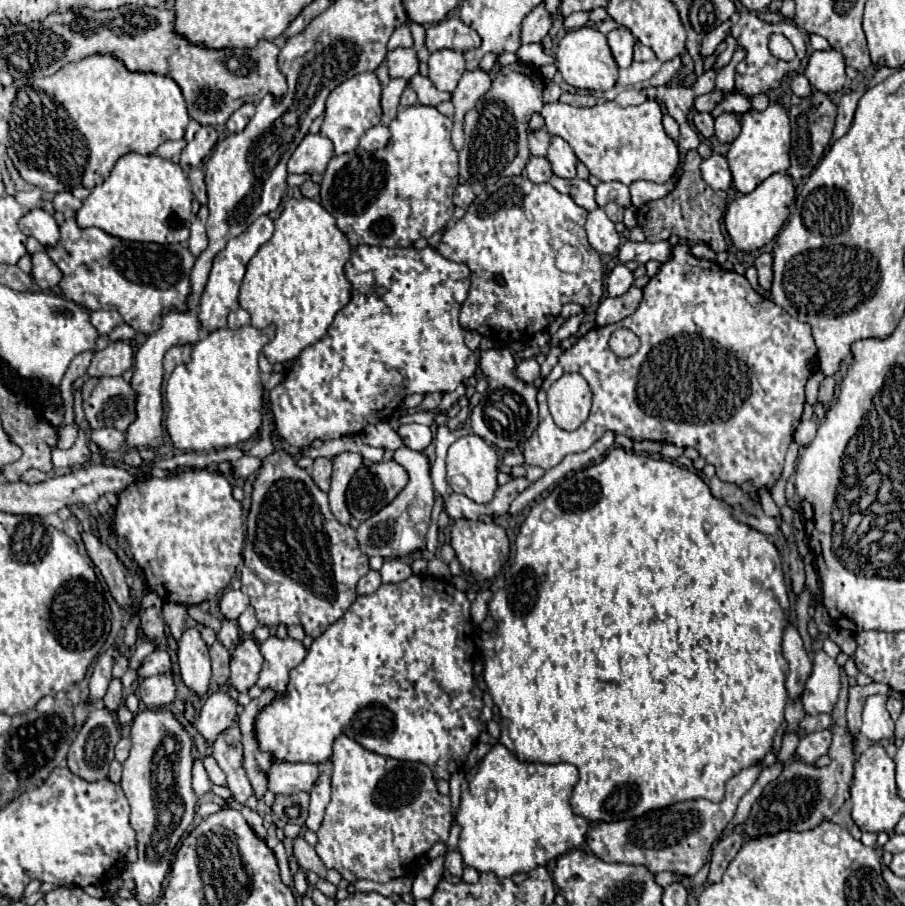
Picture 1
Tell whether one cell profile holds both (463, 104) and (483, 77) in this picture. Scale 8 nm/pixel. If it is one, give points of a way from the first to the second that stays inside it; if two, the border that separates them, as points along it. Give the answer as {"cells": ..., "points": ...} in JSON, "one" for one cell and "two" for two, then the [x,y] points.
{"cells":"one","points":[[466,104]]}

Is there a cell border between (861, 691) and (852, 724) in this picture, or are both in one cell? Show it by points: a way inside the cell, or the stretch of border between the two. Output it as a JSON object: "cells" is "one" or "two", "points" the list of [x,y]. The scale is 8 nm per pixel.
{"cells":"one","points":[[855,705]]}

